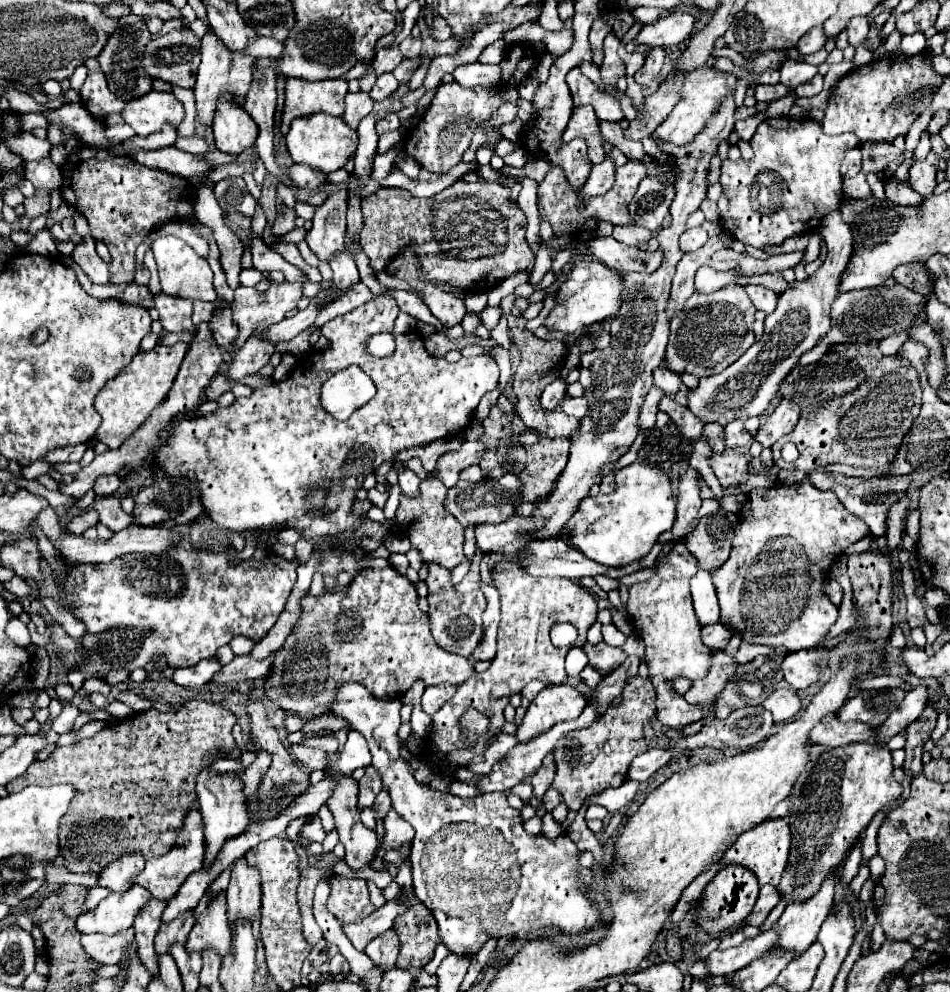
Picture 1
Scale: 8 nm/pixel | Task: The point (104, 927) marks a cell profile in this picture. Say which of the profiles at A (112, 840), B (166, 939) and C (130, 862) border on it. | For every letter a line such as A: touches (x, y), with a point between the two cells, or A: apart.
A: apart
B: apart
C: touches (123, 891)

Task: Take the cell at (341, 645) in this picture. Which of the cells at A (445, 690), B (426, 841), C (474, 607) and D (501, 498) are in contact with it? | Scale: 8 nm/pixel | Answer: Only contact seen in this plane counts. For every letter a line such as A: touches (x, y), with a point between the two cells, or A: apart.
A: touches (441, 683)
B: touches (362, 686)
C: touches (438, 643)
D: apart

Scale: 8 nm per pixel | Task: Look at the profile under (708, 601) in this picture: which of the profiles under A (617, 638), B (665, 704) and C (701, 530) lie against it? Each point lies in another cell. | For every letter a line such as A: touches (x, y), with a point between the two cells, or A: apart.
A: apart
B: touches (692, 601)
C: touches (705, 570)

